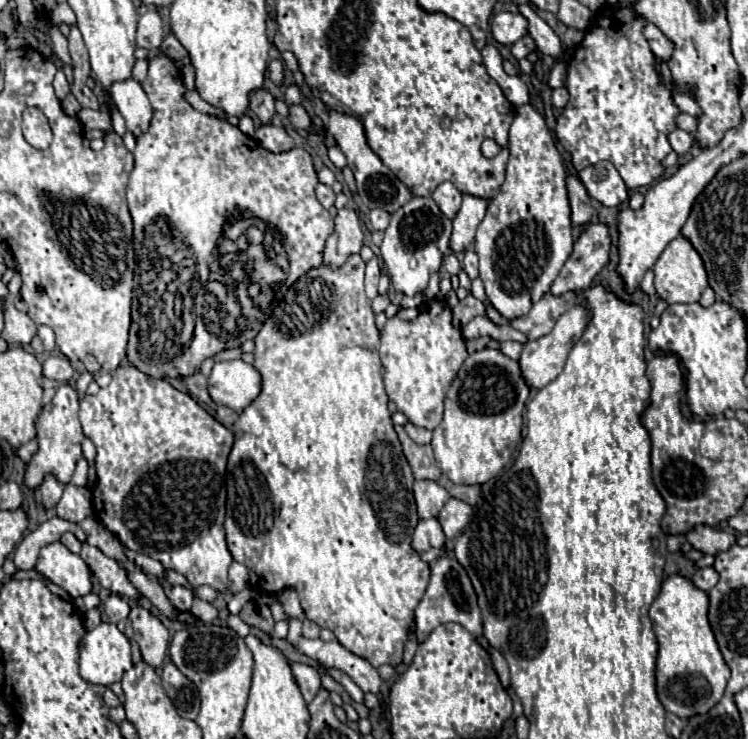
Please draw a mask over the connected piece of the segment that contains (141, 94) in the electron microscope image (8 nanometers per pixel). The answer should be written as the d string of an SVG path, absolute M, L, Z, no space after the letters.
M133 78L129 82L117 82L111 90L111 100L127 122L127 130L137 138L149 130L149 122L153 116L149 98L141 84Z

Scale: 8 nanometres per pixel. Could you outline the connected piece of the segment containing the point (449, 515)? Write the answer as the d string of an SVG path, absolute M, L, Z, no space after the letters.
M451 498L443 506L443 510L439 512L439 522L443 526L445 536L447 538L457 536L467 526L467 522L471 518L471 512L473 512L473 508L467 502L463 502L459 498Z

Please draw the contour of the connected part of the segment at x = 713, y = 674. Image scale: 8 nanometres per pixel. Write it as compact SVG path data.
M669 576L649 608L649 618L659 640L657 694L665 710L679 718L709 712L721 700L729 680L729 668L707 620L707 606L709 596L703 590L697 590L683 576Z

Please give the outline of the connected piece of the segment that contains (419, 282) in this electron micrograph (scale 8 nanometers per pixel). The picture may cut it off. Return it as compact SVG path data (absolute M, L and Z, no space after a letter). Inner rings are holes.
M413 196L401 210L391 214L391 224L385 230L385 238L381 244L381 258L387 266L395 292L415 296L427 288L429 276L433 272L439 272L443 252L449 248L449 236L451 220L441 214L431 198Z

